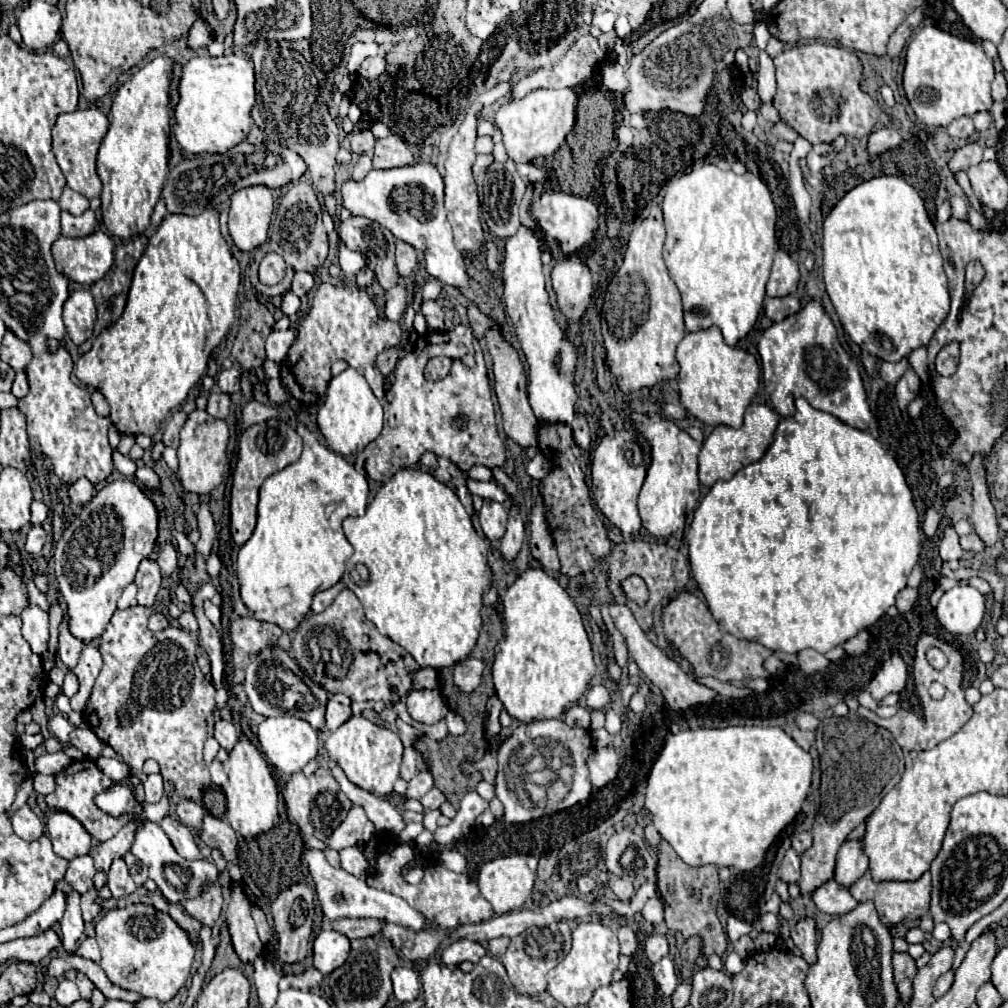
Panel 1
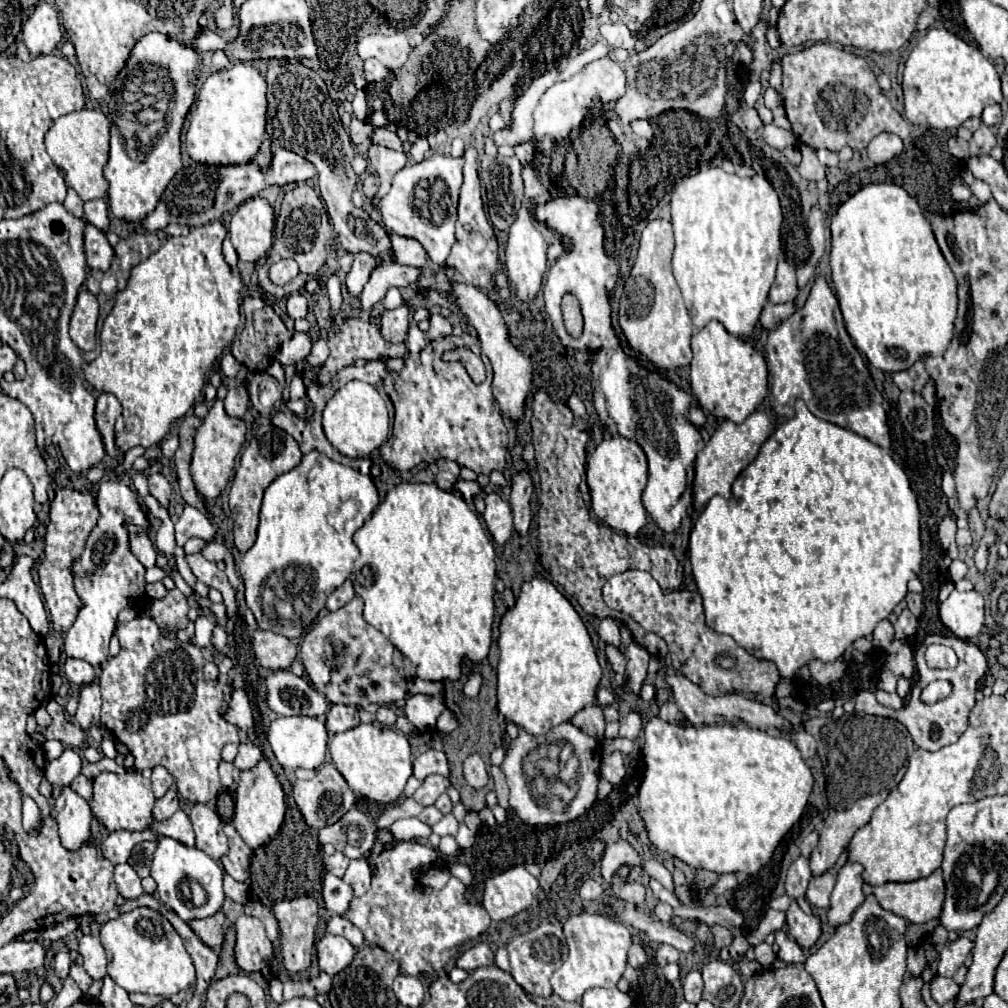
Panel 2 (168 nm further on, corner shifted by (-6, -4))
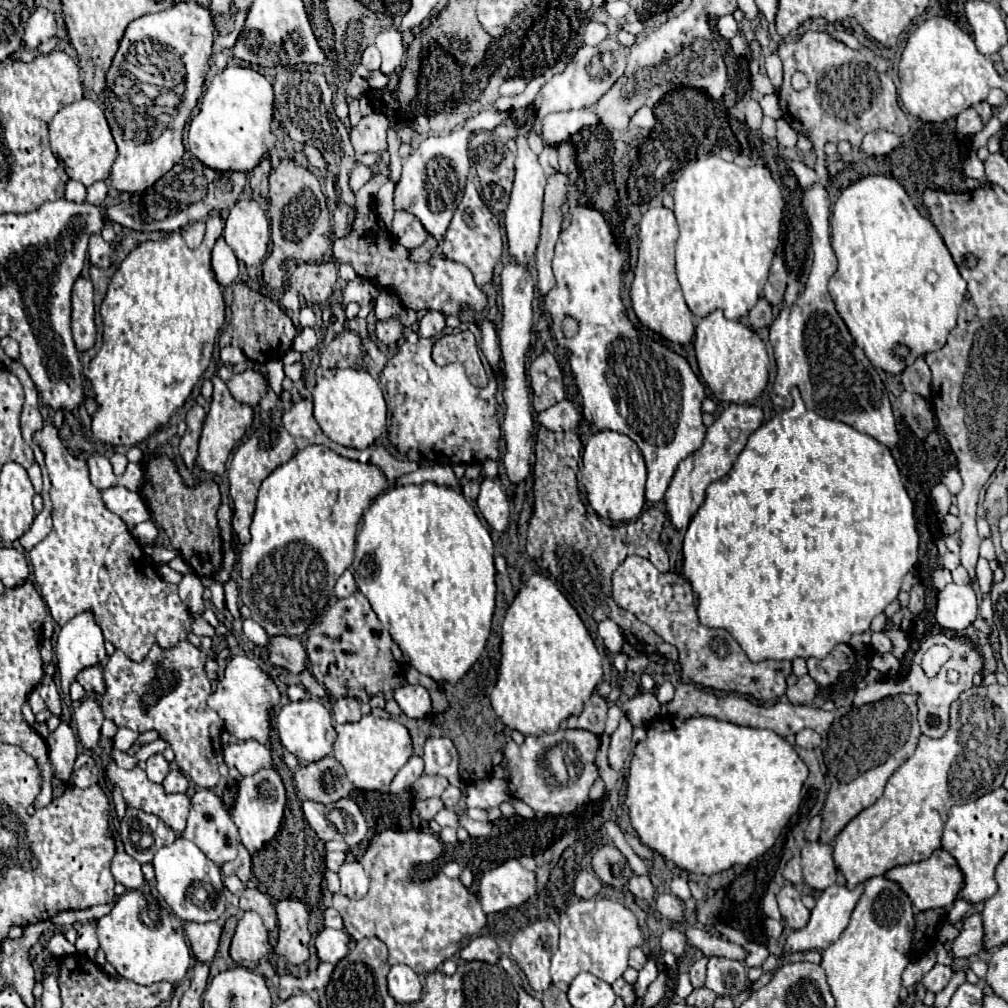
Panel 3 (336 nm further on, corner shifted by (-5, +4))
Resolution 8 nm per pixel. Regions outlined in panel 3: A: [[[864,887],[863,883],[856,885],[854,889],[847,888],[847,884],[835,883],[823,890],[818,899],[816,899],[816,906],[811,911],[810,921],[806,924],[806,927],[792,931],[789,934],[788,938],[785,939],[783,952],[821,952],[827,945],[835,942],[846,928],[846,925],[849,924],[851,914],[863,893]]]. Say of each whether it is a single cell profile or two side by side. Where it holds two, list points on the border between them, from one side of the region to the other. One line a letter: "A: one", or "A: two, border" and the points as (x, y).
A: one

